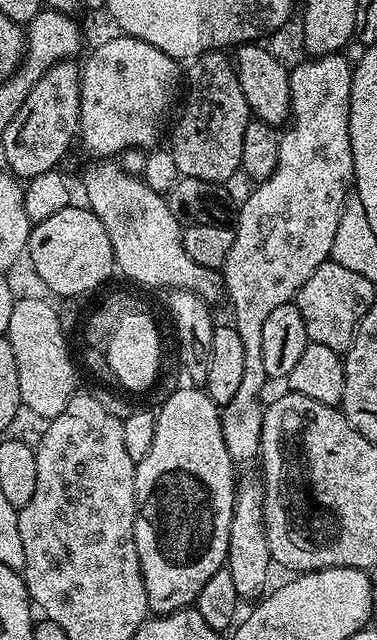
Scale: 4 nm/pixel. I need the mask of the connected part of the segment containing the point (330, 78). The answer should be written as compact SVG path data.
M343 53L321 54L308 60L312 62L291 67L288 79L292 97L292 130L285 129L280 134L278 168L274 168L274 176L259 183L255 187L256 191L245 197L234 218L236 234L222 267L222 286L232 305L231 321L238 336L242 336L242 344L249 350L259 347L266 316L270 316L278 304L293 301L302 284L314 276L322 263L329 261L332 252L334 232L338 232L344 200L354 182L350 148L350 84L353 63L347 62L344 57Z

